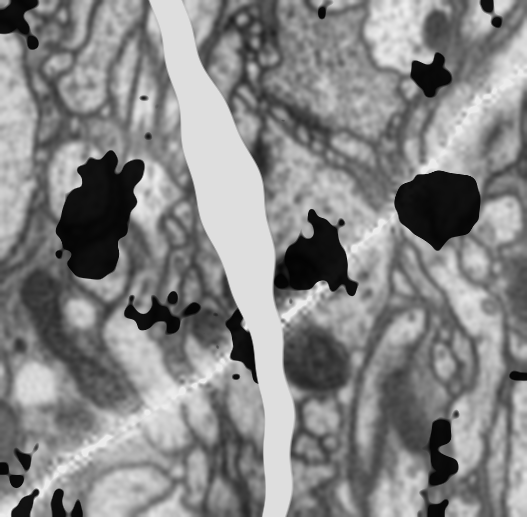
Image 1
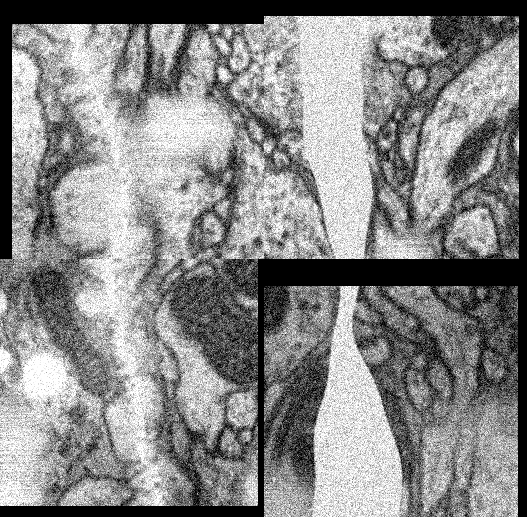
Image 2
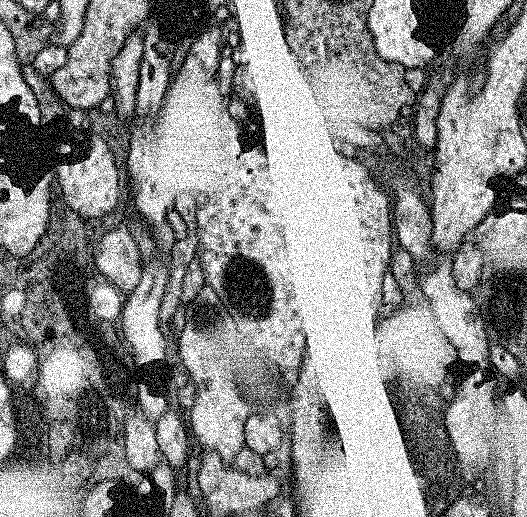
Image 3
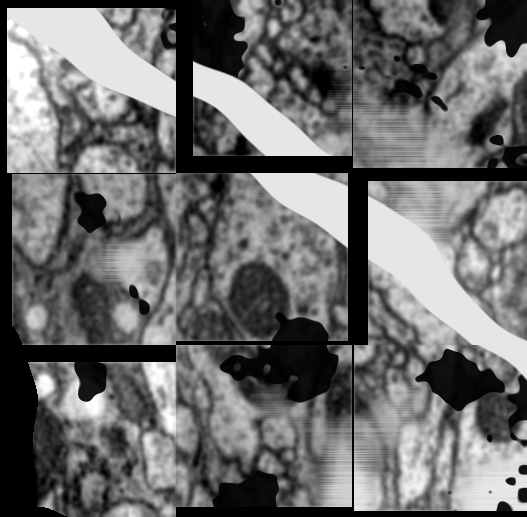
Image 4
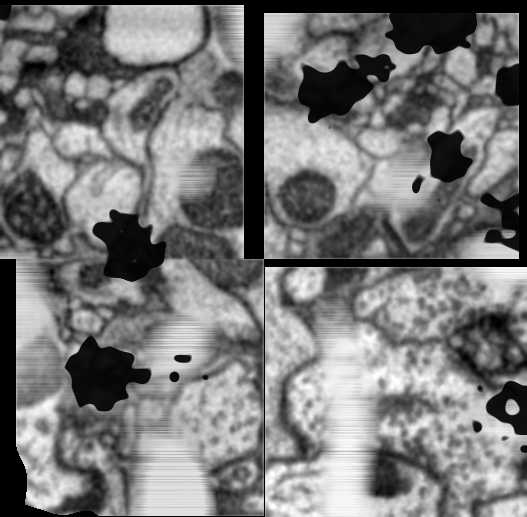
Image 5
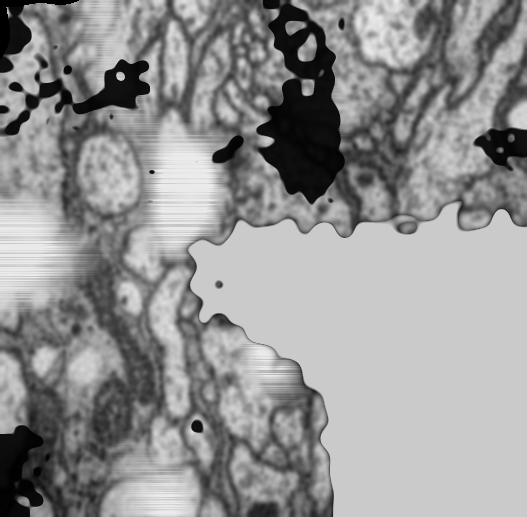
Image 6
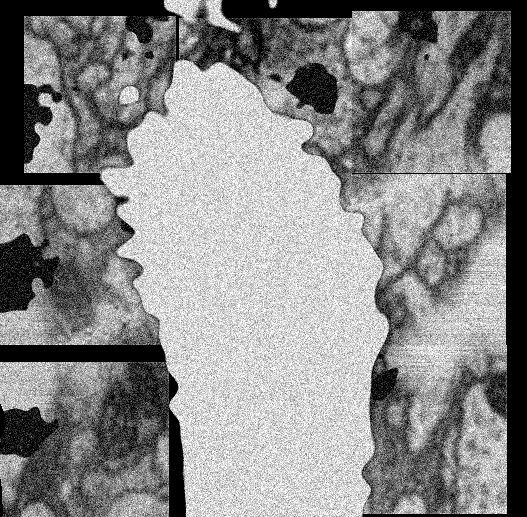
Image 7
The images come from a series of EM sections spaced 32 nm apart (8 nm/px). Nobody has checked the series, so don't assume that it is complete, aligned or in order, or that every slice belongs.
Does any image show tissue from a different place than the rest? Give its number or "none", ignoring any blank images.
5

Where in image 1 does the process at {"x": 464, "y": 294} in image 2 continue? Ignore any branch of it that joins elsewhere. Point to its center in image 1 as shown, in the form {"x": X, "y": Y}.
{"x": 476, "y": 261}

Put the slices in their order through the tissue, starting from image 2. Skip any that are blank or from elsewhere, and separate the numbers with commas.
2, 4, 1, 3, 6, 7

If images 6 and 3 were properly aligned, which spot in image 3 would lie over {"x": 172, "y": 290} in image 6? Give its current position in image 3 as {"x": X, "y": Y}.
{"x": 149, "y": 294}

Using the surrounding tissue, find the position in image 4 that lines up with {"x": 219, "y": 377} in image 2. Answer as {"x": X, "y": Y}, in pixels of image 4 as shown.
{"x": 249, "y": 405}

